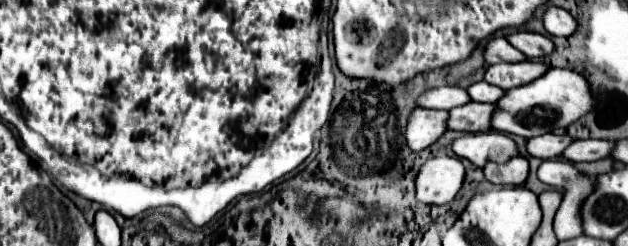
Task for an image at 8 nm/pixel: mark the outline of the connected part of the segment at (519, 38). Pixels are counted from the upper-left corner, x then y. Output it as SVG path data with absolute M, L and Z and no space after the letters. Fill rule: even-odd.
M518 31L506 37L518 51L522 51L526 57L530 59L538 59L538 57L546 57L554 53L554 43L550 37L538 35L538 33L528 33L528 31Z

